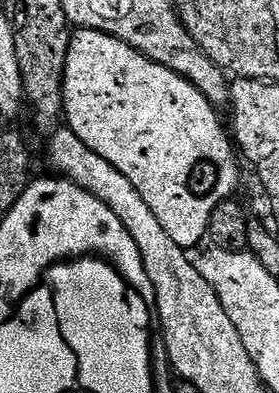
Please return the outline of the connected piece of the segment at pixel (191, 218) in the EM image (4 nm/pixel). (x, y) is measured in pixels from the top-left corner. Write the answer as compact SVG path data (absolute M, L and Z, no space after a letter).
M76 29L73 32L70 51L66 55L66 71L64 72L63 116L68 117L67 128L72 129L74 135L78 135L78 139L82 139L82 143L86 143L98 155L102 155L102 159L106 159L114 167L118 167L118 171L122 171L122 175L126 175L126 179L130 179L130 183L134 183L134 187L138 187L138 195L142 195L142 199L146 199L150 211L154 211L154 215L158 215L158 223L162 223L162 227L166 227L166 235L170 235L170 239L174 239L174 243L178 243L182 248L189 251L195 250L195 245L200 240L203 242L207 238L210 215L214 215L214 207L218 207L218 203L229 200L233 196L232 188L240 181L241 158L234 148L233 138L230 133L230 138L228 138L228 133L224 130L224 125L216 113L219 113L217 106L212 105L206 95L198 87L192 85L192 82L182 75L154 63L134 47L130 47L116 37L111 37L109 33L102 31Z

